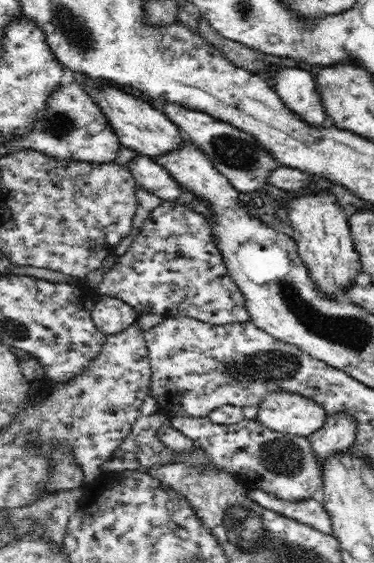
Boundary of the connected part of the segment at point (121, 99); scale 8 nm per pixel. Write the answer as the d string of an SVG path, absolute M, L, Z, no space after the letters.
M104 87L102 91L98 91L98 95L99 107L122 146L132 148L138 154L153 158L174 151L184 143L178 127L163 113L159 104L148 103L121 91L119 88Z

